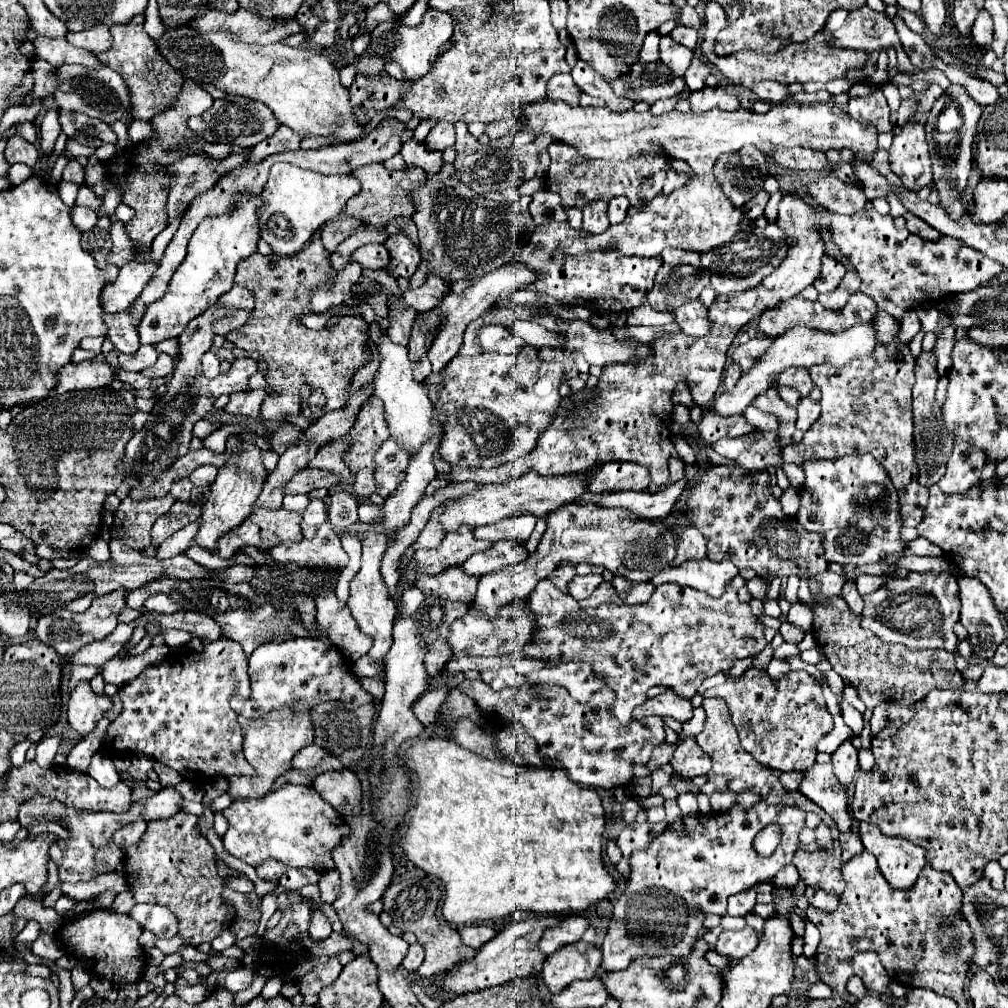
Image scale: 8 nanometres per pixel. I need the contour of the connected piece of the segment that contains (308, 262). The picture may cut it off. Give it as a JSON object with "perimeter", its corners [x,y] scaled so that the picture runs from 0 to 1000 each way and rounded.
{"perimeter":[[[317,237],[308,239],[300,249],[288,255],[262,255],[258,251],[248,253],[246,259],[238,261],[234,269],[234,281],[254,291],[254,303],[248,318],[224,332],[224,336],[236,346],[256,348],[260,352],[266,362],[264,380],[270,386],[298,386],[298,382],[306,382],[312,388],[319,388],[323,392],[319,410],[341,404],[349,370],[367,356],[367,338],[363,332],[365,320],[361,316],[341,314],[333,324],[314,328],[304,326],[292,316],[296,311],[308,311],[306,289],[310,289],[313,281],[329,277],[331,271],[333,269],[327,263],[327,251],[321,247]]]}

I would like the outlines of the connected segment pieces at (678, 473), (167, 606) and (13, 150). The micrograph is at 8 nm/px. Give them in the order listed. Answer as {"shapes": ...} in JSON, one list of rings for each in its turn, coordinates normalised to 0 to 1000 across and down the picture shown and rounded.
{"shapes":[[[[665,453],[665,455],[663,455],[663,465],[665,465],[665,477],[663,477],[663,479],[675,477],[675,475],[679,473],[681,459],[679,459],[675,453]]],[[[153,590],[151,594],[147,594],[147,598],[143,598],[143,602],[145,602],[145,606],[157,608],[157,610],[171,610],[177,606],[185,606],[177,598],[173,598],[167,590]]],[[[12,134],[12,136],[8,138],[4,156],[8,158],[10,164],[14,164],[14,162],[24,162],[24,164],[28,164],[28,166],[34,166],[36,160],[40,158],[40,150],[38,150],[32,142],[28,142],[26,138],[22,138],[20,134]]]]}

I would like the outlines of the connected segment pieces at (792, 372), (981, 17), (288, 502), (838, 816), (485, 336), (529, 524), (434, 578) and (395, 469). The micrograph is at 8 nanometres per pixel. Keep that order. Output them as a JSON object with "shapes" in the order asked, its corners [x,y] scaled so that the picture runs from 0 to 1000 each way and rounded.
{"shapes":[[[[784,364],[780,368],[776,368],[774,372],[770,372],[766,376],[766,382],[768,384],[788,384],[796,394],[800,394],[806,386],[806,376],[804,376],[804,370],[802,366],[790,366],[790,364]]],[[[973,10],[963,31],[966,42],[977,53],[983,50],[985,41],[985,21],[978,10]]],[[[284,491],[280,498],[280,504],[285,507],[301,507],[306,501],[307,494],[305,491]]],[[[808,757],[808,763],[798,765],[792,785],[813,799],[827,813],[833,824],[841,824],[845,820],[845,813],[841,809],[841,783],[837,783],[827,771],[825,759]]],[[[486,322],[478,324],[472,330],[472,336],[478,344],[478,350],[516,350],[520,338],[512,334],[506,326],[496,324],[496,322]]],[[[508,511],[494,519],[472,523],[470,531],[472,535],[484,535],[488,539],[498,537],[498,535],[510,535],[514,539],[520,539],[528,531],[530,523],[532,523],[530,511]]],[[[446,563],[435,570],[415,570],[411,574],[411,582],[421,586],[421,590],[460,598],[468,598],[468,594],[472,592],[472,578],[474,574],[460,570],[456,563]]],[[[385,434],[371,451],[371,455],[373,455],[373,467],[371,467],[373,489],[383,495],[395,483],[397,475],[401,475],[407,449],[401,447],[391,434]]]]}

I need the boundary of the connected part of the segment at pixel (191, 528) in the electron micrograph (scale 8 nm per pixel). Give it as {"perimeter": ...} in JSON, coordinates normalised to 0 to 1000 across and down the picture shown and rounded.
{"perimeter":[[[198,515],[190,517],[190,519],[185,521],[183,525],[175,527],[169,535],[165,535],[165,537],[157,543],[157,551],[155,551],[155,553],[157,553],[157,555],[167,555],[167,553],[173,553],[173,551],[183,549],[183,547],[190,541],[192,533],[196,531],[196,525],[198,525]]]}

